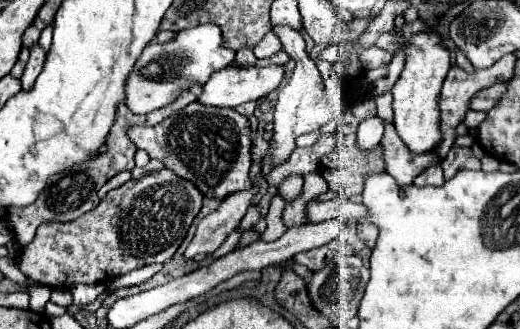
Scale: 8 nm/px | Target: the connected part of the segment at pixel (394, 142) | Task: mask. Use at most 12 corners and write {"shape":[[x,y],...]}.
{"shape":[[384,120],[384,170],[400,184],[434,164],[436,154],[412,156]]}

